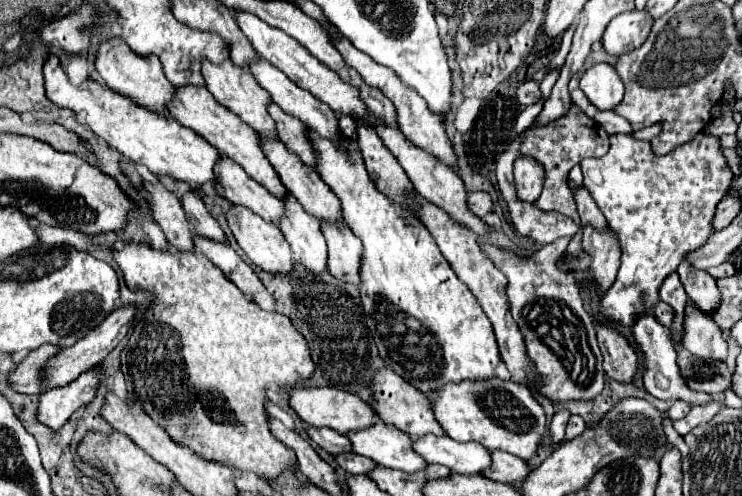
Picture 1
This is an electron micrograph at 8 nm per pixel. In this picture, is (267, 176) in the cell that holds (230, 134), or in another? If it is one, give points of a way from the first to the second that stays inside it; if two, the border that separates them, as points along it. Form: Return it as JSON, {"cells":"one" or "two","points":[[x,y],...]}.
{"cells":"one","points":[[252,154]]}

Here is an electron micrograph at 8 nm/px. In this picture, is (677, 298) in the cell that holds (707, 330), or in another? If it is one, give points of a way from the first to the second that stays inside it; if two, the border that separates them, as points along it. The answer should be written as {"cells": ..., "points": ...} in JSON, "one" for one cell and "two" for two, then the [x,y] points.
{"cells":"two","points":[[678,343],[681,339],[682,323],[683,318],[685,318],[685,308],[687,302],[689,302]]}

